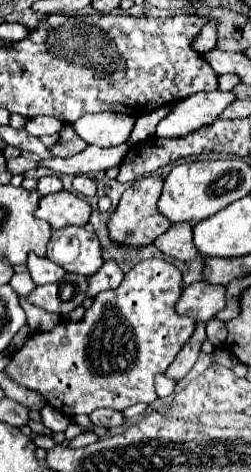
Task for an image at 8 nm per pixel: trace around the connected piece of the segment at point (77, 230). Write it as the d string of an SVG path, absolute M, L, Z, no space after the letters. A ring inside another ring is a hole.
M80 226L54 230L48 242L48 258L60 264L66 272L92 276L104 264L98 236Z

